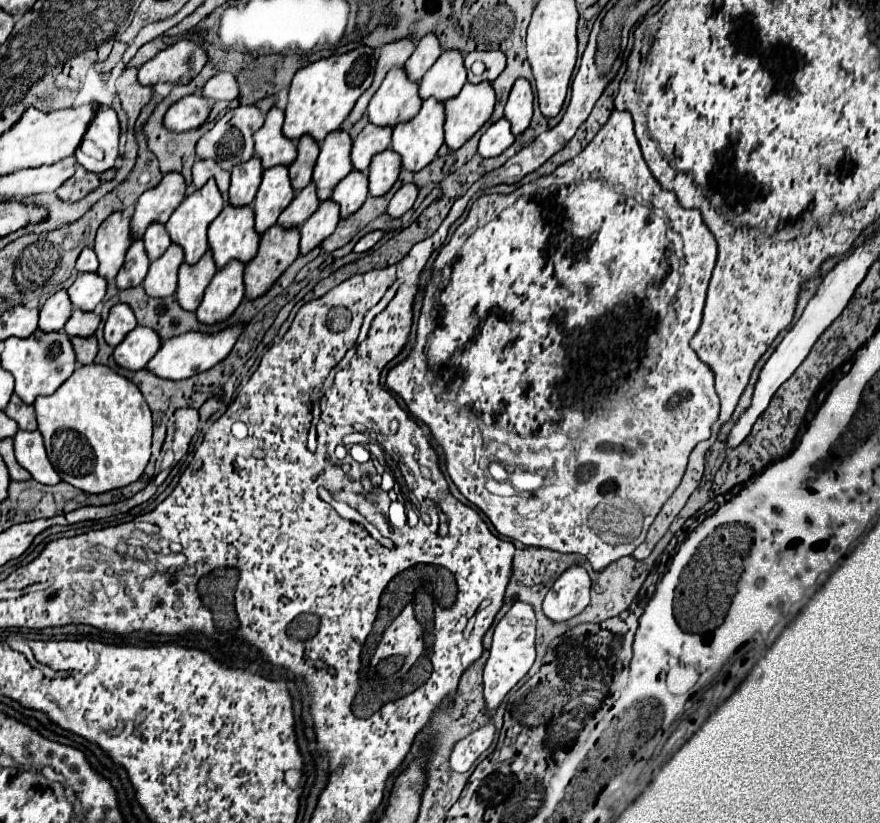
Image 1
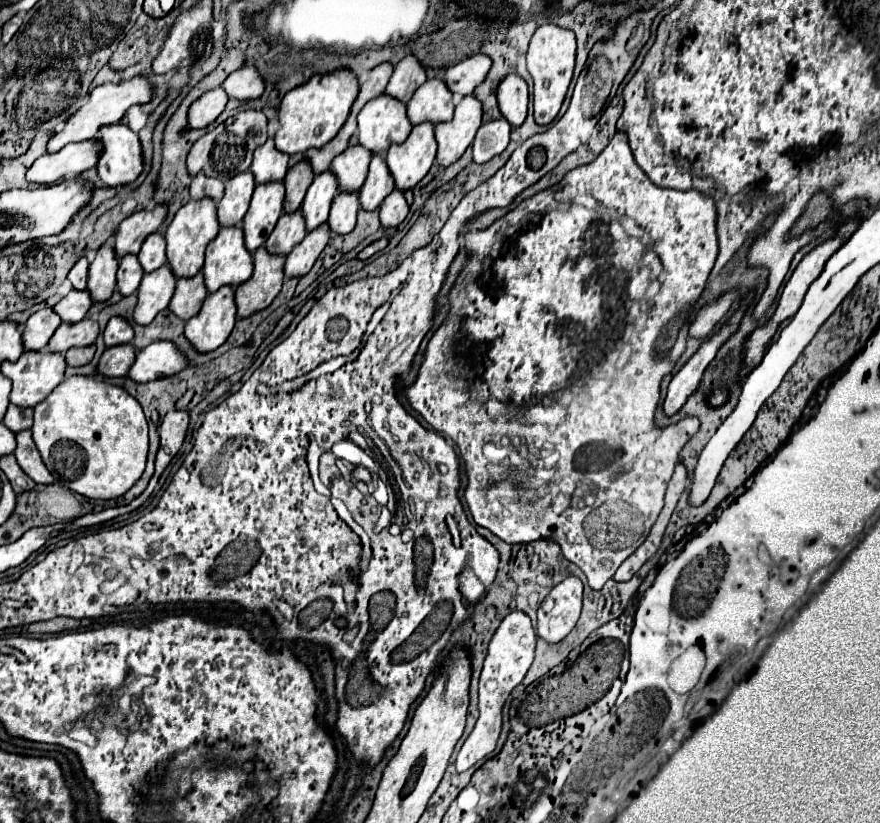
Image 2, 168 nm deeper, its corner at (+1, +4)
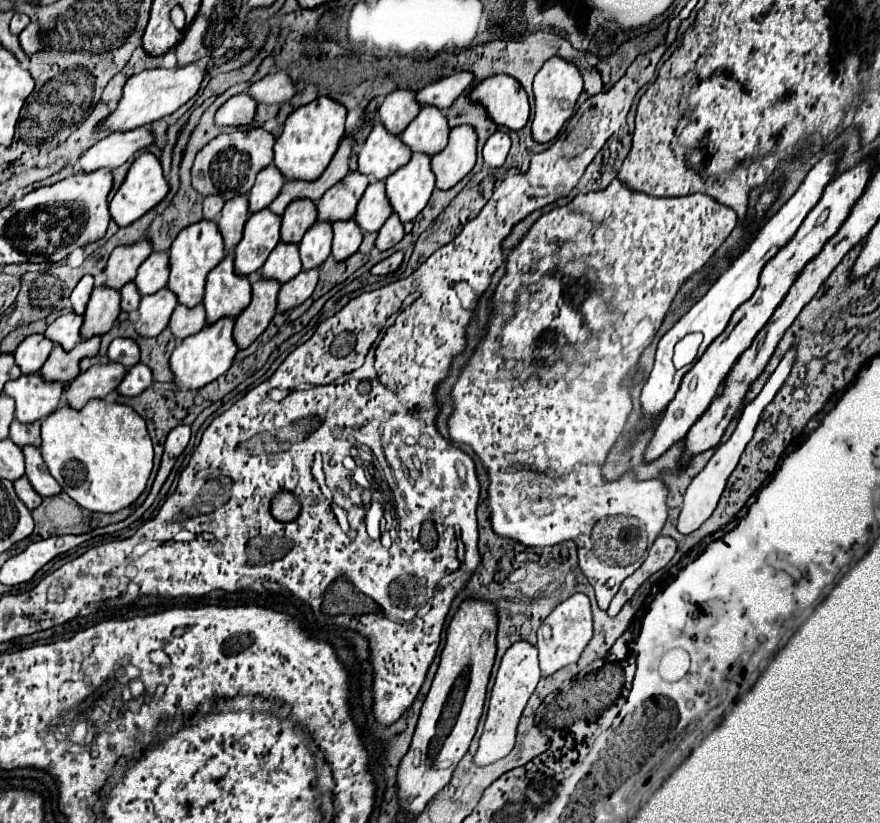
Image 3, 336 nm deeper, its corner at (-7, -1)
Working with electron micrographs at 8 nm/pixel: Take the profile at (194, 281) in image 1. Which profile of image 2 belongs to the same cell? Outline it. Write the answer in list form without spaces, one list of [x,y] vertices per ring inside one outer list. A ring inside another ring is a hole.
[[[202,271],[194,279],[178,279],[176,293],[170,301],[170,309],[184,321],[198,313],[204,297],[208,295],[206,285],[202,283]]]

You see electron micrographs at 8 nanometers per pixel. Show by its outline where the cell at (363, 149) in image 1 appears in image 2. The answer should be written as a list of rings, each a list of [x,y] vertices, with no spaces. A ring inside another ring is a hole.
[[[352,145],[342,155],[338,155],[330,169],[336,173],[338,187],[342,191],[358,191],[368,175],[368,163],[374,155],[370,155],[364,147]]]

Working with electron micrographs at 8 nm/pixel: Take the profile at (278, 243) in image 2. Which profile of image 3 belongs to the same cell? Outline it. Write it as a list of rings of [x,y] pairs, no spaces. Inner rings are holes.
[[[280,242],[268,256],[260,274],[266,280],[276,280],[276,282],[284,284],[284,282],[292,280],[294,276],[298,276],[300,270],[302,270],[302,264],[298,260],[298,246]]]

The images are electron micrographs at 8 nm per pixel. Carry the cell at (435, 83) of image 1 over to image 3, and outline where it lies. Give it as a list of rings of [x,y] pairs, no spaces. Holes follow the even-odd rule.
[[[422,108],[420,114],[410,122],[410,126],[402,132],[402,142],[412,148],[412,152],[422,152],[434,156],[442,152],[448,144],[448,120],[438,108]]]

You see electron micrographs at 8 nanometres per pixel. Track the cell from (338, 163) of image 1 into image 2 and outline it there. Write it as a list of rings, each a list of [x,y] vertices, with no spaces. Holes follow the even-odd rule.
[[[330,169],[324,171],[322,175],[316,175],[314,181],[308,187],[308,193],[304,197],[302,209],[306,217],[306,229],[312,231],[320,223],[328,219],[330,203],[338,191],[338,183],[334,183],[334,175],[330,175]]]

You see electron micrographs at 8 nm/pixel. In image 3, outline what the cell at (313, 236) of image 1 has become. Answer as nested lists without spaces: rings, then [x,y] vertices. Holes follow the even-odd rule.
[[[314,268],[310,272],[300,272],[294,280],[290,280],[288,284],[282,284],[282,288],[278,292],[276,312],[290,312],[290,310],[298,308],[304,300],[308,300],[316,288],[318,272],[320,272],[318,268]]]

